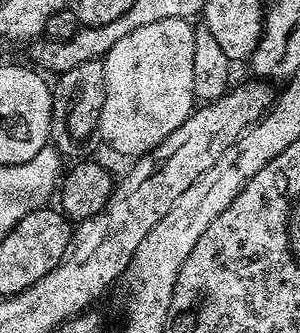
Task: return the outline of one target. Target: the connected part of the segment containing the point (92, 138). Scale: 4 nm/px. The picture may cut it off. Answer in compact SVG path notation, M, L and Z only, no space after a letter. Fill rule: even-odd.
M98 59L85 61L73 69L62 72L53 83L51 93L51 137L60 156L71 161L82 161L94 156L101 147L99 122L101 109L105 105L105 77L103 64ZM68 155L68 156L67 156Z

